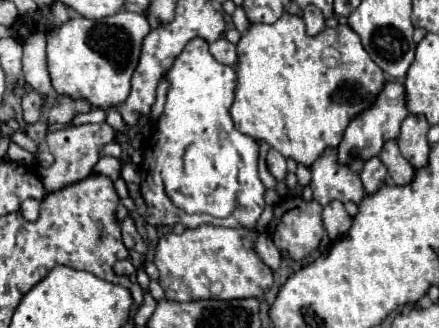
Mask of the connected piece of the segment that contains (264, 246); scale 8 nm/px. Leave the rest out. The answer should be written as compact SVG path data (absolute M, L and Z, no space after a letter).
M258 234L256 244L254 244L254 250L256 250L256 254L262 258L262 262L264 262L266 266L270 266L272 270L280 268L280 262L282 262L280 252L276 250L276 246L274 246L272 240L268 238L268 234Z

